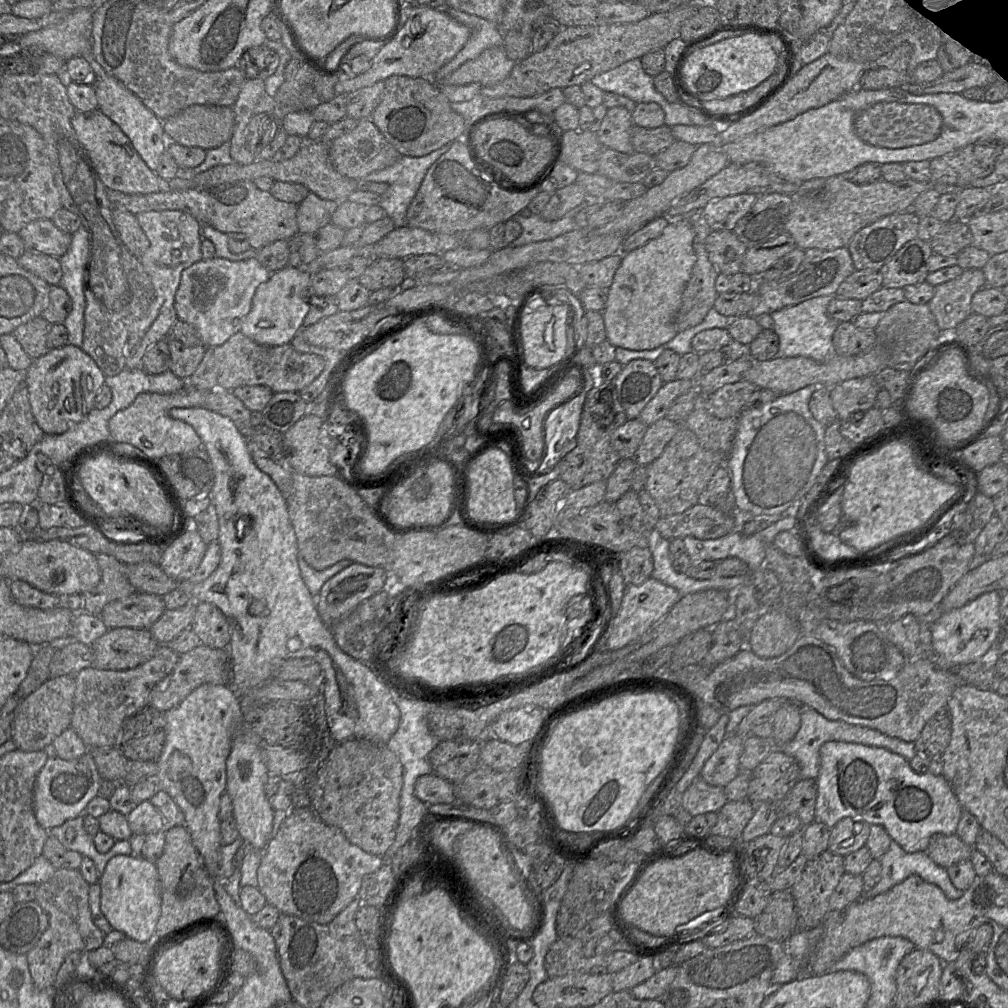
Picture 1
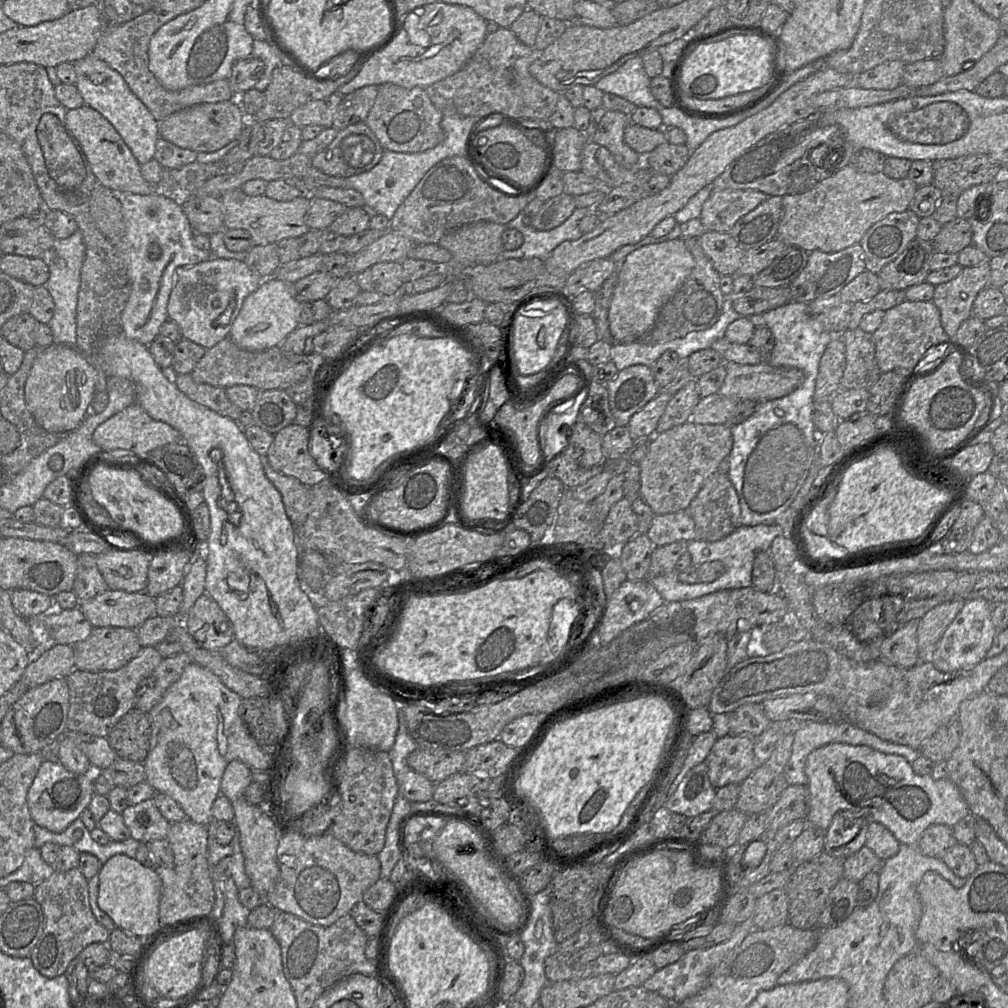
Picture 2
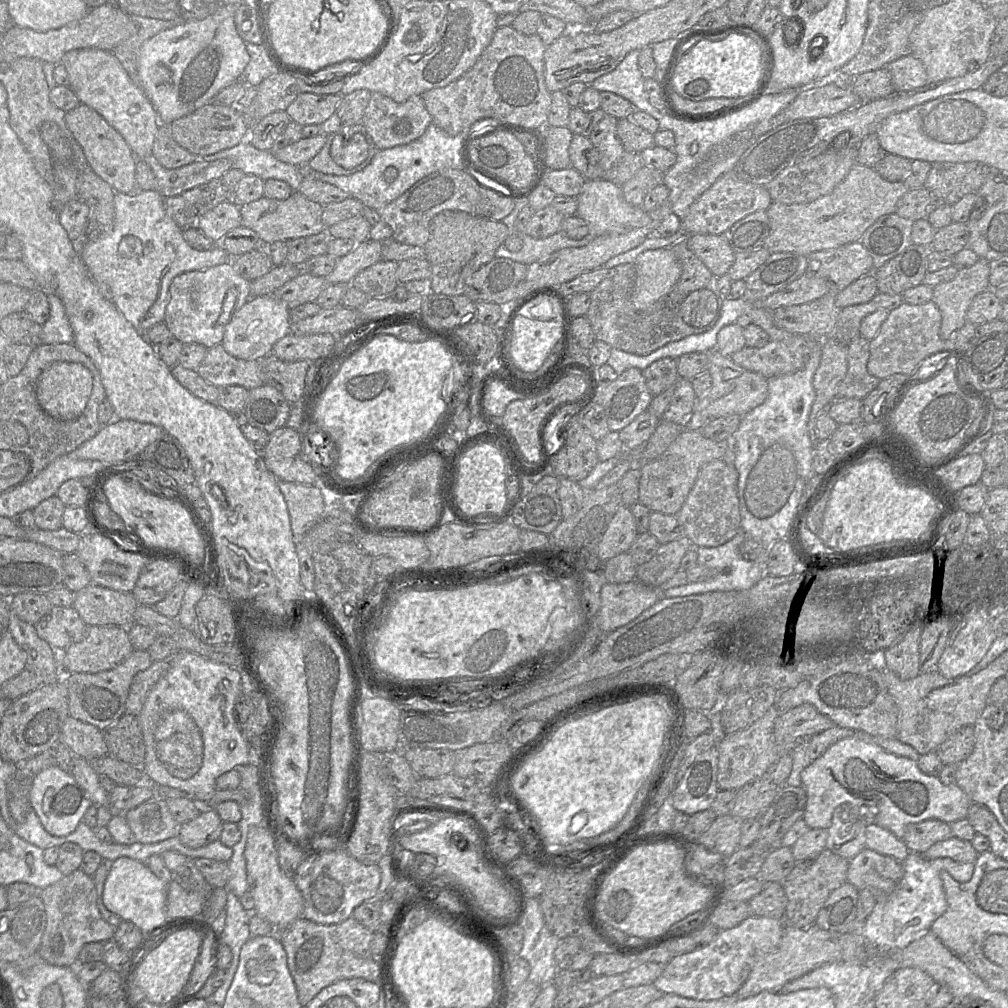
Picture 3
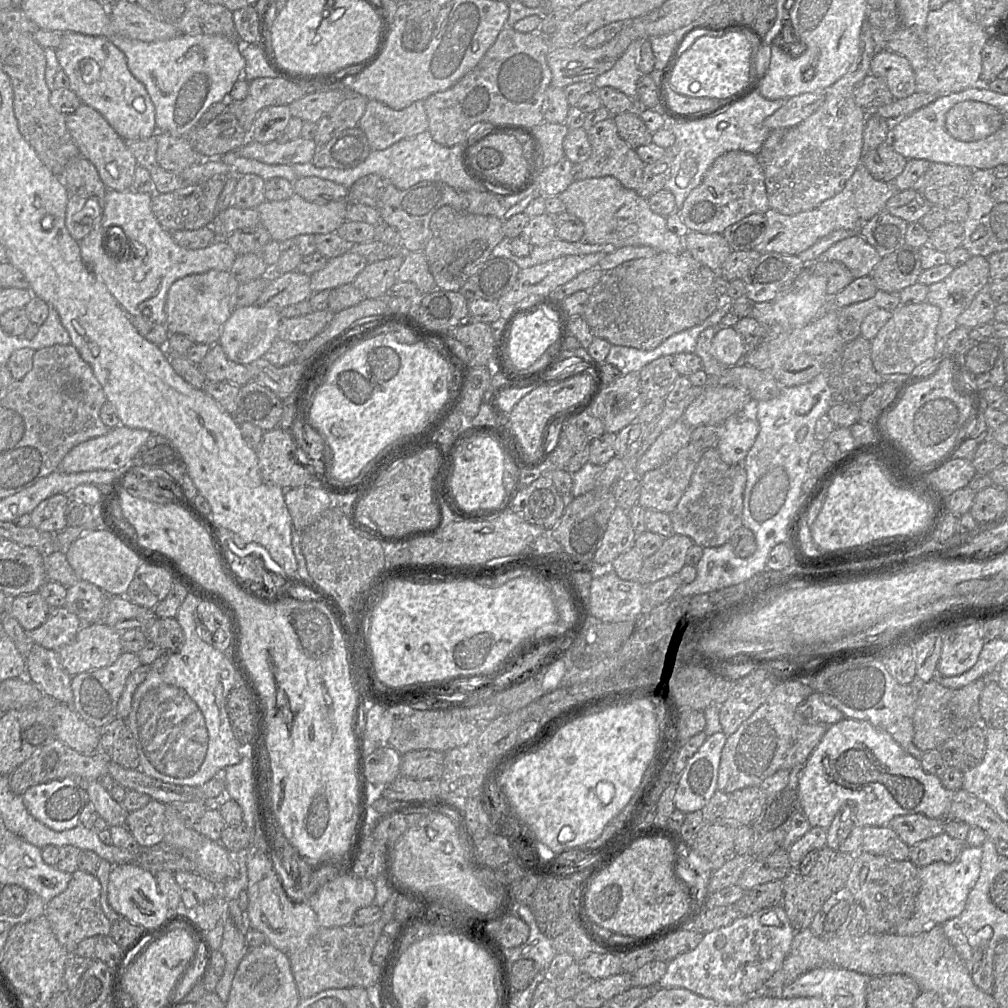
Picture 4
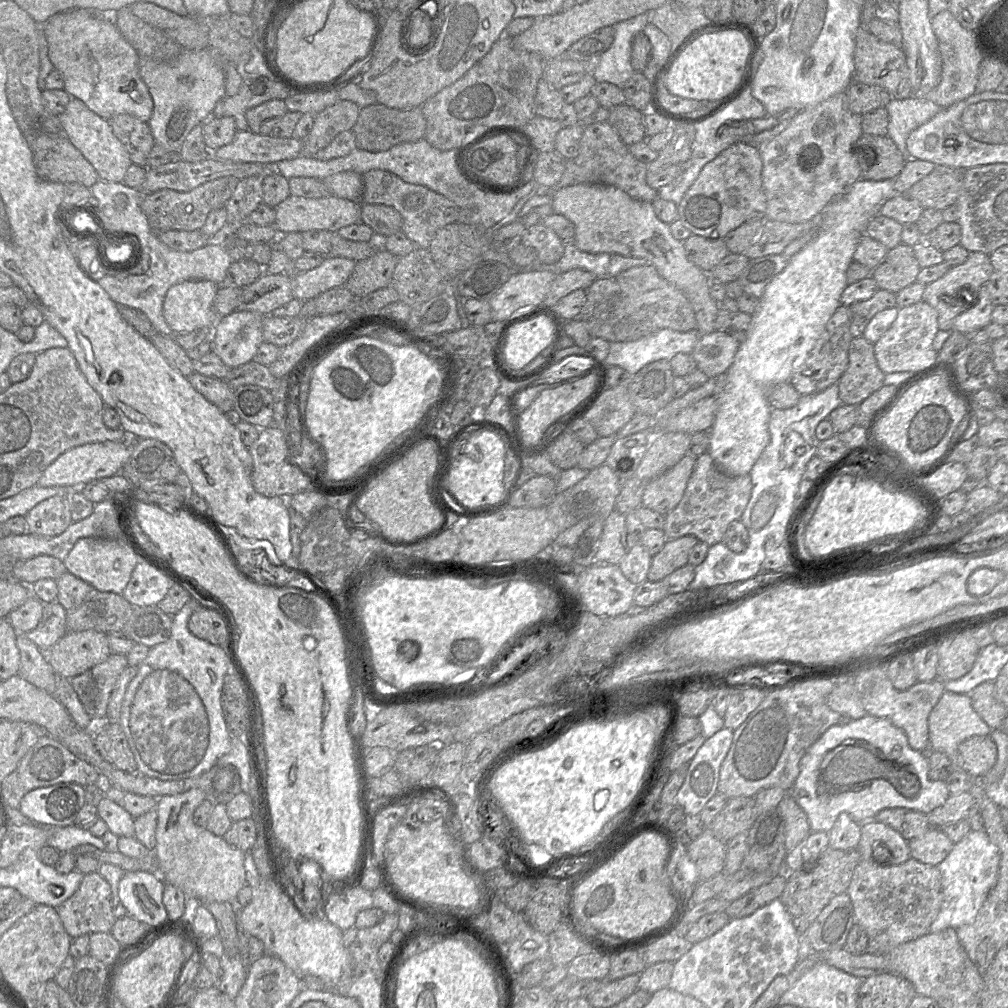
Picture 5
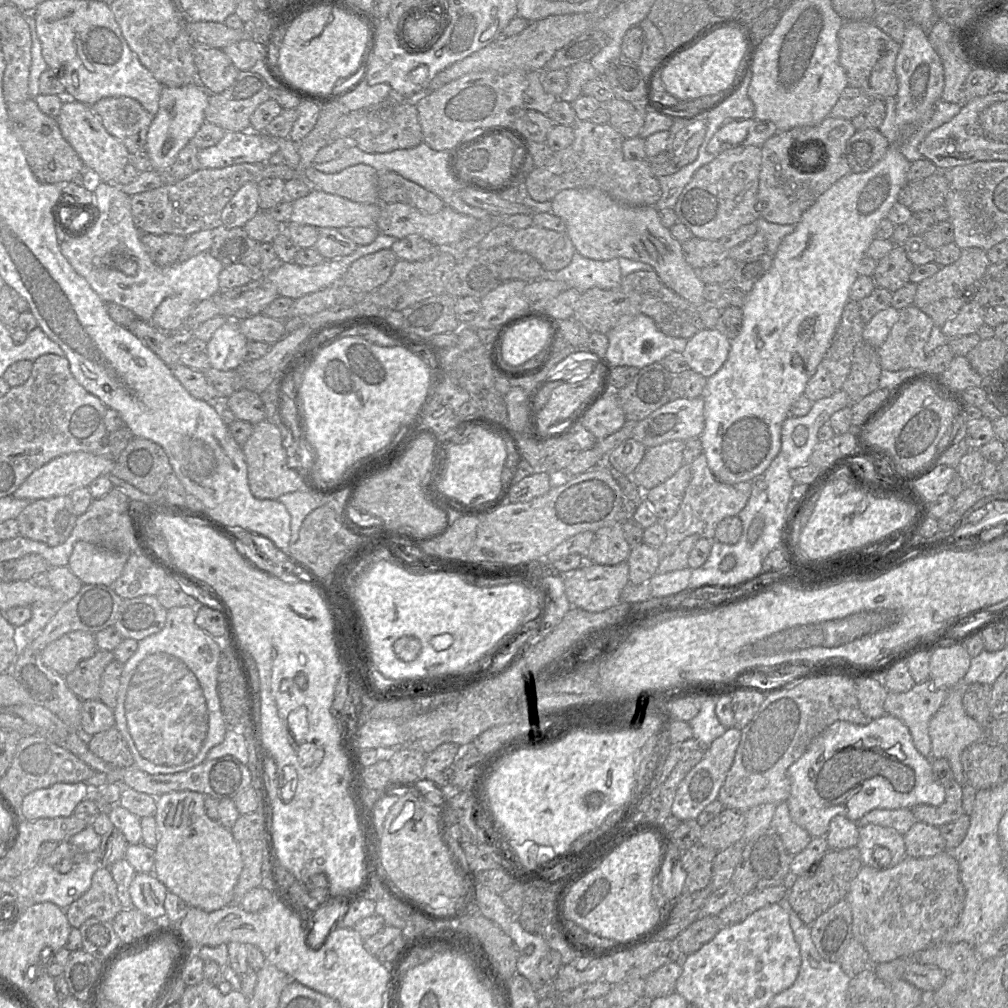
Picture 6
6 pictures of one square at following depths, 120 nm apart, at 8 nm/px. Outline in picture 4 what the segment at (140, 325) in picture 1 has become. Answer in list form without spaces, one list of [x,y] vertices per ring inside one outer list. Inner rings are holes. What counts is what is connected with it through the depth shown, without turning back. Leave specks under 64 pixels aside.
[[[108,189],[108,190],[107,190],[107,191],[106,191],[106,193],[105,193],[105,194],[104,194],[104,196],[103,196],[103,197],[102,197],[102,215],[101,215],[101,218],[100,218],[100,220],[99,220],[99,222],[97,222],[97,224],[96,224],[96,225],[95,225],[95,226],[94,226],[94,228],[93,228],[93,229],[92,229],[92,230],[91,230],[91,232],[90,232],[90,233],[89,233],[89,234],[88,234],[88,235],[87,235],[87,236],[85,236],[85,237],[84,237],[84,238],[83,238],[83,239],[82,239],[82,240],[81,240],[81,241],[79,241],[79,247],[80,247],[80,254],[81,254],[81,258],[82,258],[82,260],[83,260],[83,262],[84,262],[84,263],[85,263],[85,265],[86,265],[86,266],[87,266],[87,267],[88,267],[88,268],[89,268],[89,269],[90,269],[90,270],[91,270],[91,271],[92,271],[92,272],[93,272],[93,273],[94,273],[94,274],[96,274],[96,275],[97,275],[97,276],[98,276],[98,277],[99,277],[99,278],[100,278],[100,279],[101,279],[101,280],[102,280],[102,281],[103,281],[103,282],[104,282],[104,283],[105,283],[105,285],[106,285],[106,287],[107,287],[107,288],[108,288],[108,290],[109,290],[109,292],[110,292],[110,293],[111,293],[111,294],[112,294],[112,295],[113,295],[113,297],[114,297],[114,298],[115,298],[115,299],[116,299],[116,301],[117,301],[117,302],[118,302],[118,303],[119,303],[119,305],[120,305],[120,306],[121,306],[121,307],[122,307],[122,309],[123,309],[123,310],[124,310],[124,311],[125,311],[125,312],[126,312],[126,314],[127,314],[127,315],[128,315],[128,316],[140,316],[140,317],[143,317],[143,318],[146,318],[146,319],[148,319],[148,320],[150,320],[150,321],[152,321],[152,322],[154,322],[154,323],[157,323],[157,324],[163,324],[163,325],[166,325],[166,297],[167,297],[167,293],[168,293],[168,290],[169,290],[169,288],[170,288],[170,286],[171,286],[171,285],[172,285],[172,284],[173,284],[173,282],[175,282],[175,281],[176,281],[176,280],[178,280],[178,279],[180,279],[180,278],[183,278],[183,277],[185,277],[185,276],[188,276],[188,275],[191,275],[191,274],[200,274],[200,273],[205,273],[205,272],[208,272],[208,271],[210,271],[210,270],[218,270],[218,271],[230,271],[230,268],[231,268],[231,266],[232,266],[232,265],[233,265],[233,263],[234,263],[234,261],[235,261],[235,258],[236,258],[236,257],[237,257],[237,254],[236,254],[236,253],[235,253],[235,252],[234,252],[234,250],[233,250],[233,249],[232,249],[232,248],[231,248],[231,246],[230,246],[230,245],[229,245],[229,244],[228,244],[228,242],[227,242],[227,241],[226,241],[226,239],[225,239],[225,238],[218,238],[218,239],[217,239],[217,240],[216,240],[216,241],[215,241],[215,242],[213,242],[213,243],[212,243],[212,244],[211,244],[211,245],[209,245],[209,246],[207,246],[207,247],[205,247],[205,248],[200,248],[200,249],[186,249],[186,248],[183,248],[183,247],[181,247],[181,246],[179,246],[179,245],[178,245],[178,244],[177,244],[177,243],[176,243],[176,242],[175,242],[175,241],[174,241],[174,240],[173,240],[173,239],[172,239],[172,237],[171,237],[171,234],[170,234],[170,231],[167,231],[167,230],[166,230],[166,229],[164,229],[164,228],[163,228],[163,227],[162,227],[162,226],[161,226],[161,225],[160,225],[160,224],[159,224],[159,222],[158,222],[158,221],[157,221],[157,219],[156,219],[156,217],[155,217],[155,216],[154,216],[154,214],[153,214],[153,211],[152,211],[152,208],[151,208],[151,202],[152,202],[152,197],[153,197],[153,194],[154,194],[154,193],[139,193],[139,192],[136,192],[136,191],[134,191],[134,190],[133,190],[133,189],[130,189],[130,190],[126,190],[126,191],[116,191],[116,190],[110,190],[110,189]],[[110,240],[115,240],[115,241],[117,241],[117,242],[119,242],[119,243],[121,243],[121,246],[120,246],[120,247],[119,247],[119,249],[118,249],[118,250],[117,250],[117,248],[111,248],[111,247],[110,247],[110,246],[109,246],[109,249],[110,249],[110,251],[111,251],[111,252],[112,252],[112,253],[114,253],[114,254],[115,254],[115,255],[118,255],[118,254],[120,254],[120,255],[122,255],[122,254],[124,254],[124,253],[126,253],[126,248],[125,248],[125,247],[124,247],[124,246],[125,246],[125,245],[124,245],[124,243],[125,243],[125,241],[126,241],[126,244],[127,244],[127,246],[128,246],[128,247],[129,247],[129,253],[128,253],[128,254],[127,254],[127,255],[124,255],[124,256],[123,256],[123,257],[122,257],[122,258],[120,258],[120,259],[123,259],[123,260],[119,260],[119,259],[118,259],[118,258],[117,258],[117,257],[115,257],[115,256],[113,256],[113,255],[114,255],[114,254],[112,254],[112,253],[110,253],[110,252],[109,252],[109,249],[108,249],[108,243],[109,243],[109,241],[110,241]]]

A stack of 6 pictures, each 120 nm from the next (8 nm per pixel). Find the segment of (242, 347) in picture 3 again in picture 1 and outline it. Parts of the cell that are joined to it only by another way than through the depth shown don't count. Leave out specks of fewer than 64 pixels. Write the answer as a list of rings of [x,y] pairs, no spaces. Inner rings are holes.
[[[287,265],[271,273],[270,277],[257,287],[251,309],[242,319],[240,332],[261,345],[279,346],[290,343],[303,328],[303,321],[309,311],[309,298],[311,296],[311,274],[307,271]]]

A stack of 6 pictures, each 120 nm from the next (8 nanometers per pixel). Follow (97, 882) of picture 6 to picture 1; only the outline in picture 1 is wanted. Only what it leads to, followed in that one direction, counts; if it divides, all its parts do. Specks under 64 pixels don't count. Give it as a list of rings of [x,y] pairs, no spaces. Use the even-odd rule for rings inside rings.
[[[65,868],[56,869],[48,881],[38,885],[35,901],[48,917],[48,928],[26,956],[32,980],[40,989],[49,989],[51,985],[59,982],[58,971],[68,954],[72,952],[88,953],[103,946],[105,934],[93,923],[91,917],[89,886],[79,870]]]

